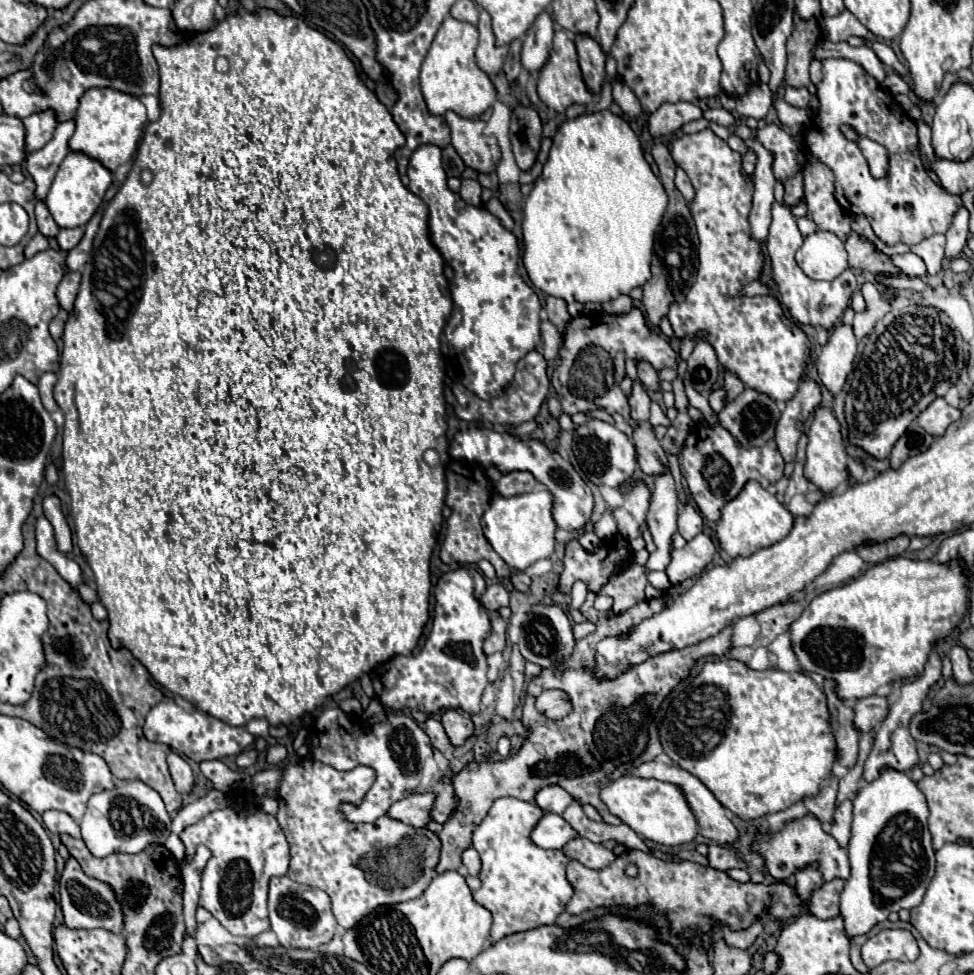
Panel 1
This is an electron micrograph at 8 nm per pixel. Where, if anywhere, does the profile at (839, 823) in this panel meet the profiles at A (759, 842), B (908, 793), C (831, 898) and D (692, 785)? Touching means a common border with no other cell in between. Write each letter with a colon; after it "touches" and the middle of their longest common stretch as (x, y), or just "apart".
A: touches (835, 840)
B: touches (850, 824)
C: apart
D: apart

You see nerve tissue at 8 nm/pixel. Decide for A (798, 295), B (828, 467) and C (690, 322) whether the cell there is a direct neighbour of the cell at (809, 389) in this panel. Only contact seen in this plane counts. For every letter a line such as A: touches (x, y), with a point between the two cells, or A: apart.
A: apart
B: touches (813, 412)
C: touches (796, 391)

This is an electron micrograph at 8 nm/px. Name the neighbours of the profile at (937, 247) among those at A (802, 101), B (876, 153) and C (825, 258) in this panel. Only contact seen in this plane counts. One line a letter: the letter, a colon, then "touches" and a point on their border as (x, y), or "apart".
A: apart
B: apart
C: apart

